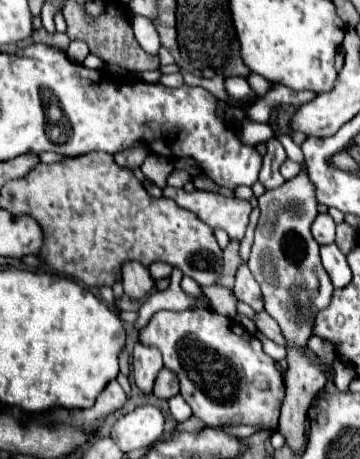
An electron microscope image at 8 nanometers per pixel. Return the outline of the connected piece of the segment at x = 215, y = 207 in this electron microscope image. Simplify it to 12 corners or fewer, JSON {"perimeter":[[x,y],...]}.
{"perimeter":[[164,187],[164,197],[206,225],[242,239],[250,201]]}

